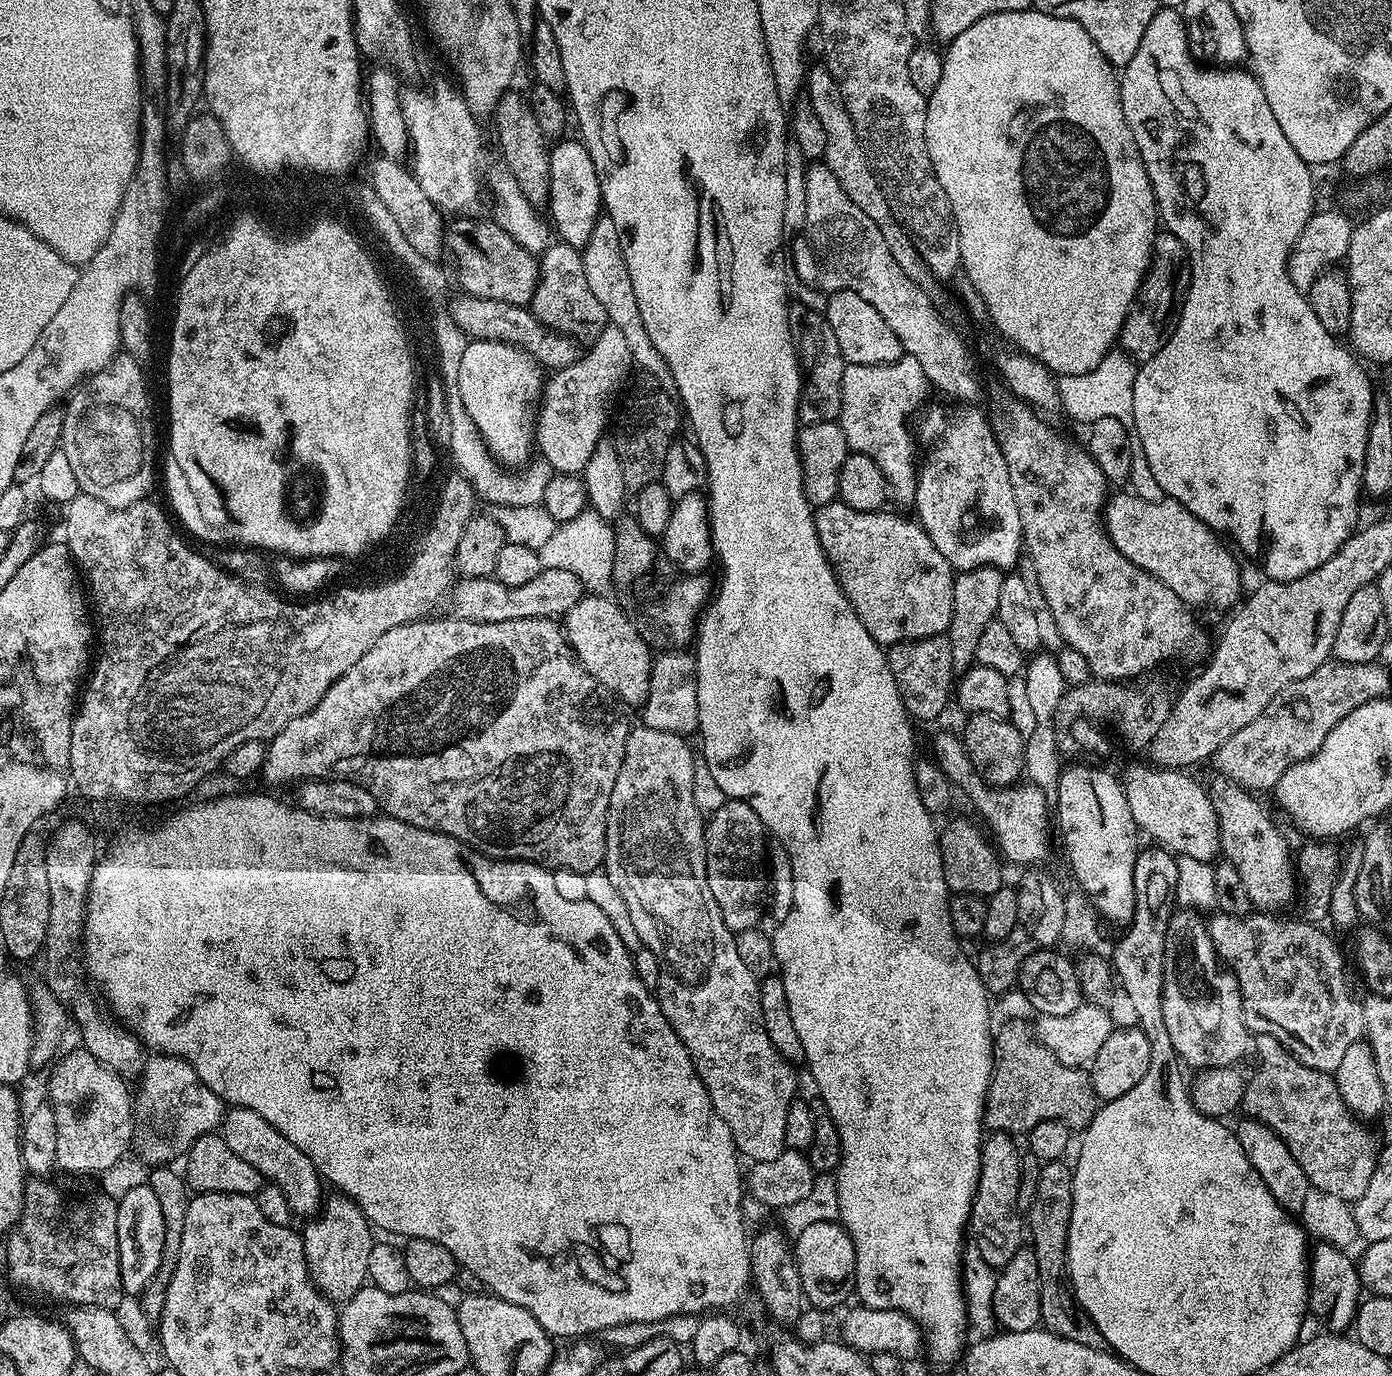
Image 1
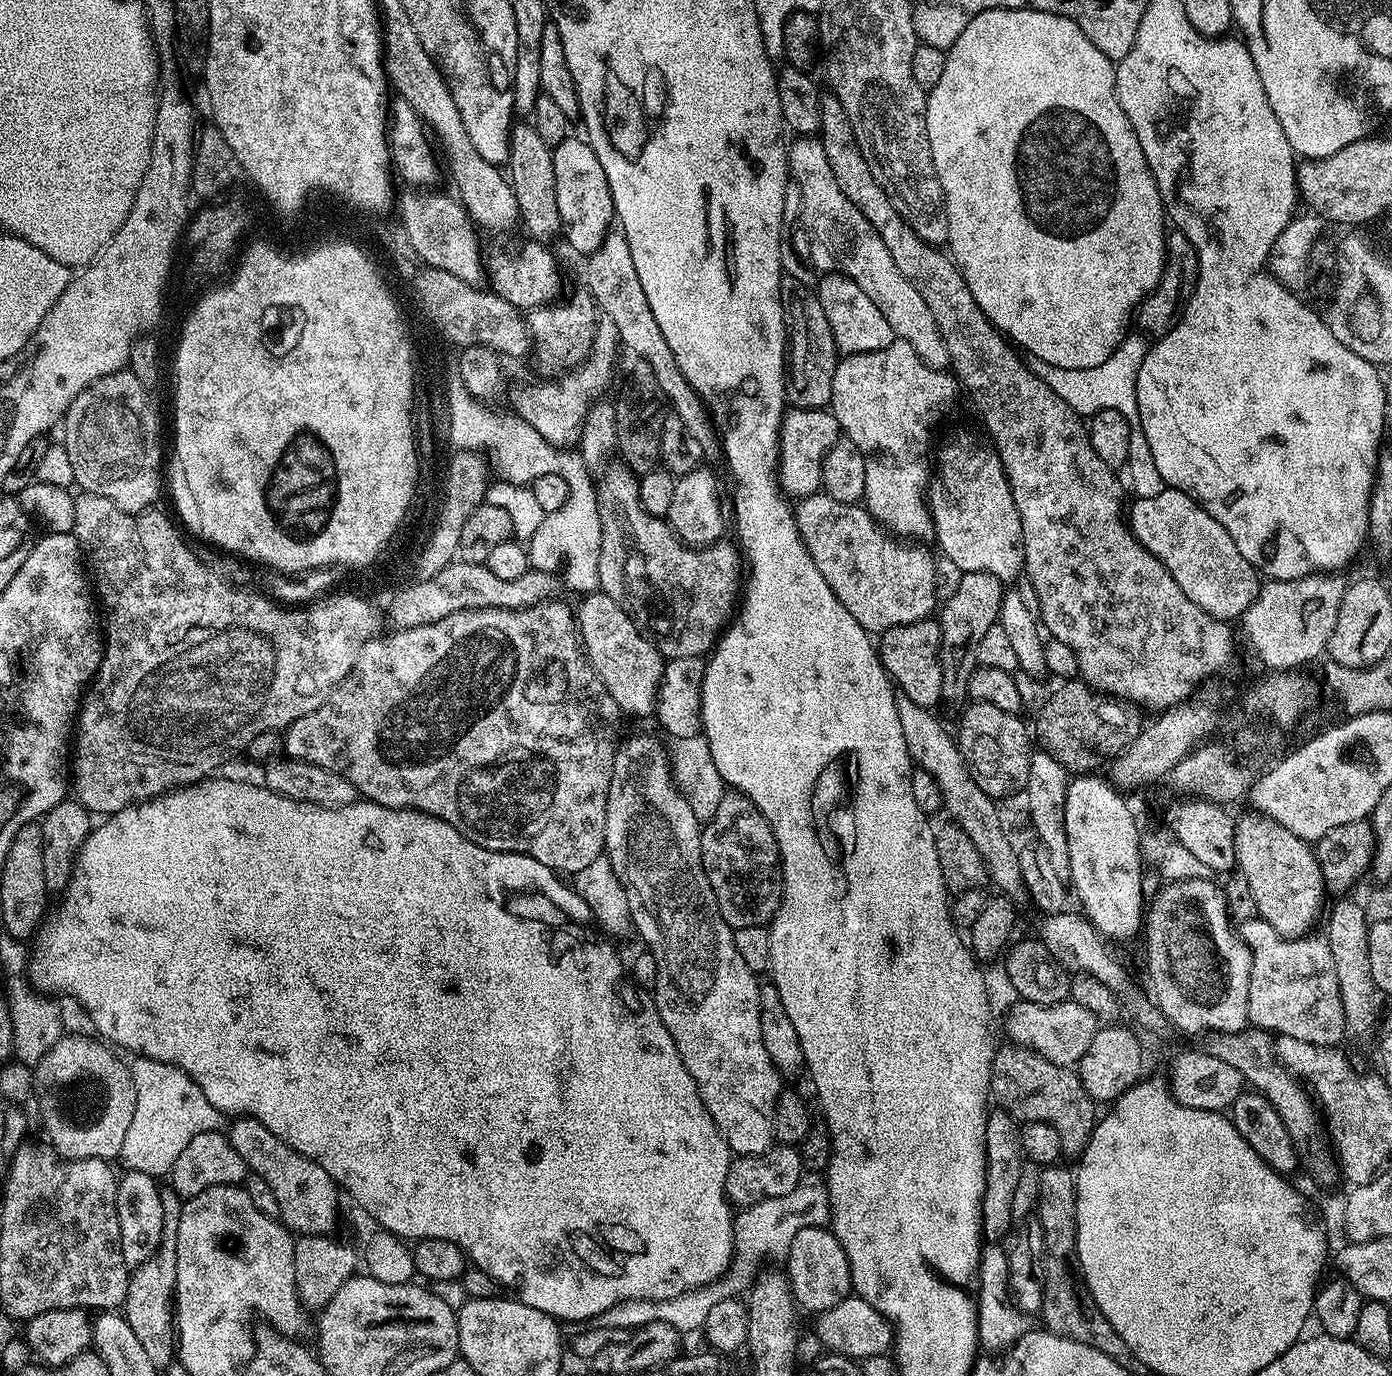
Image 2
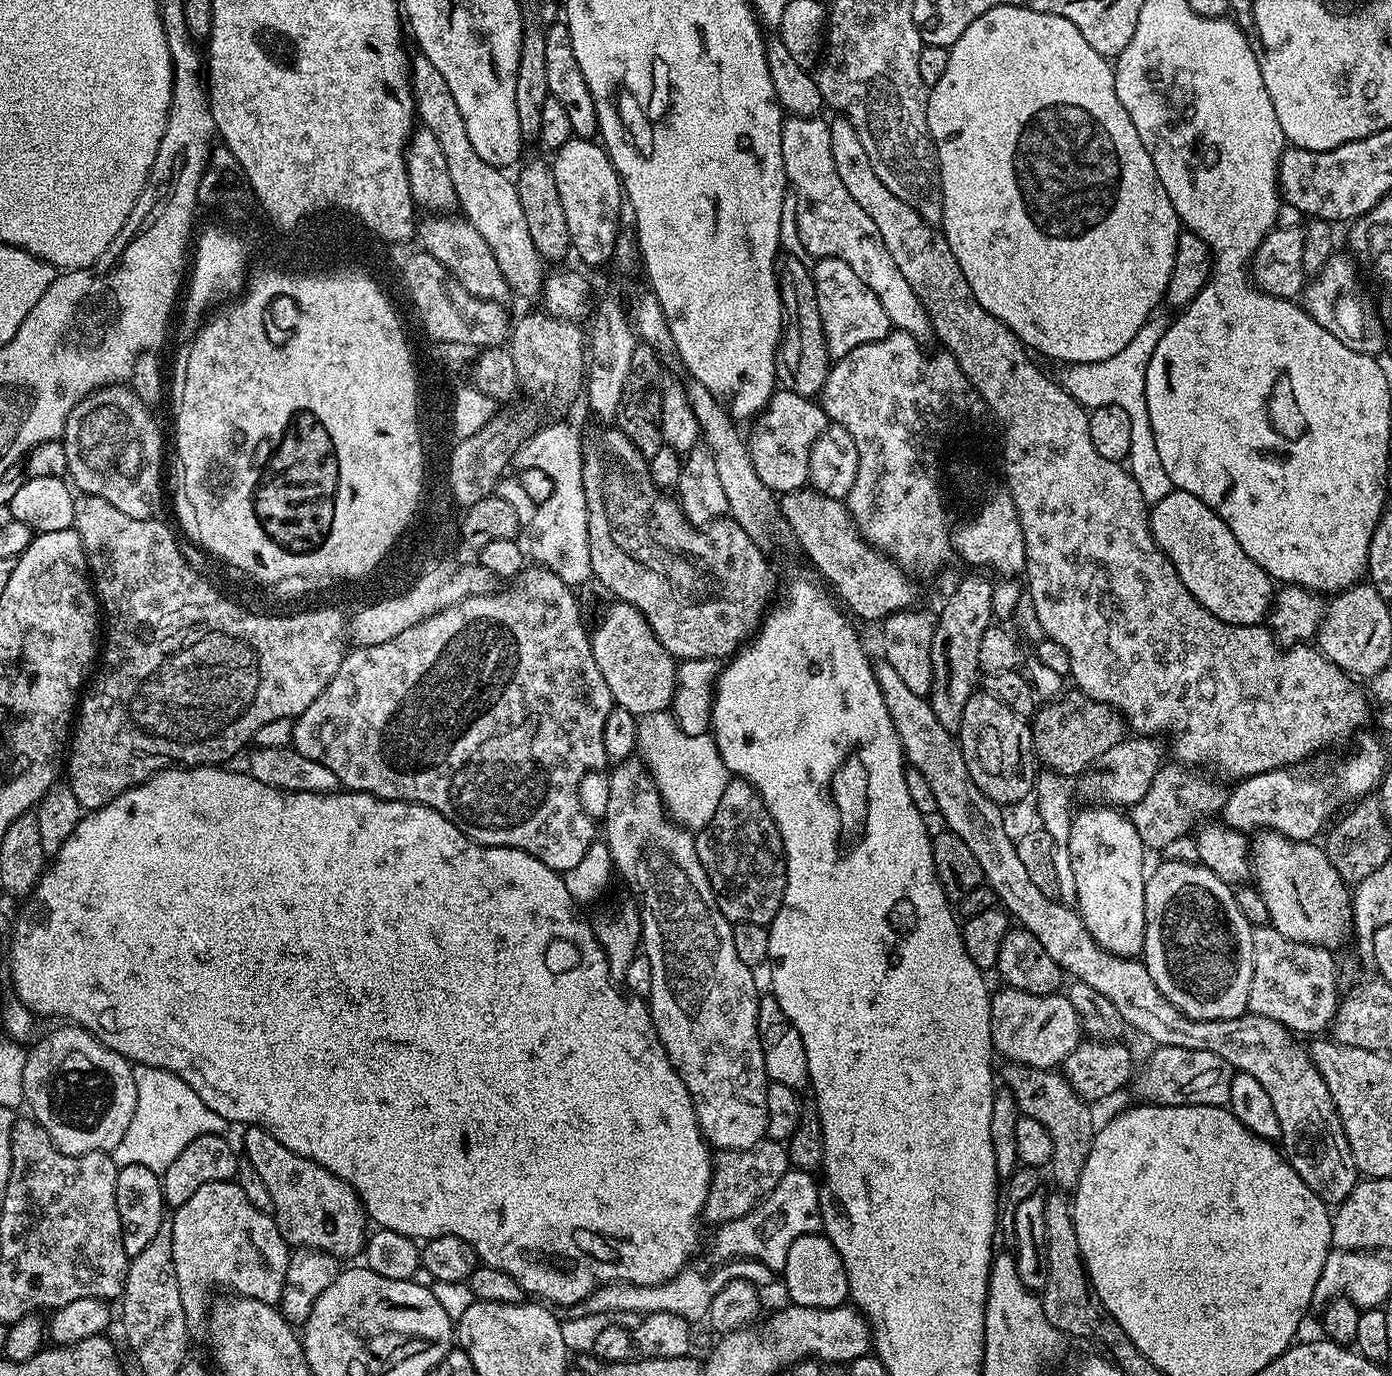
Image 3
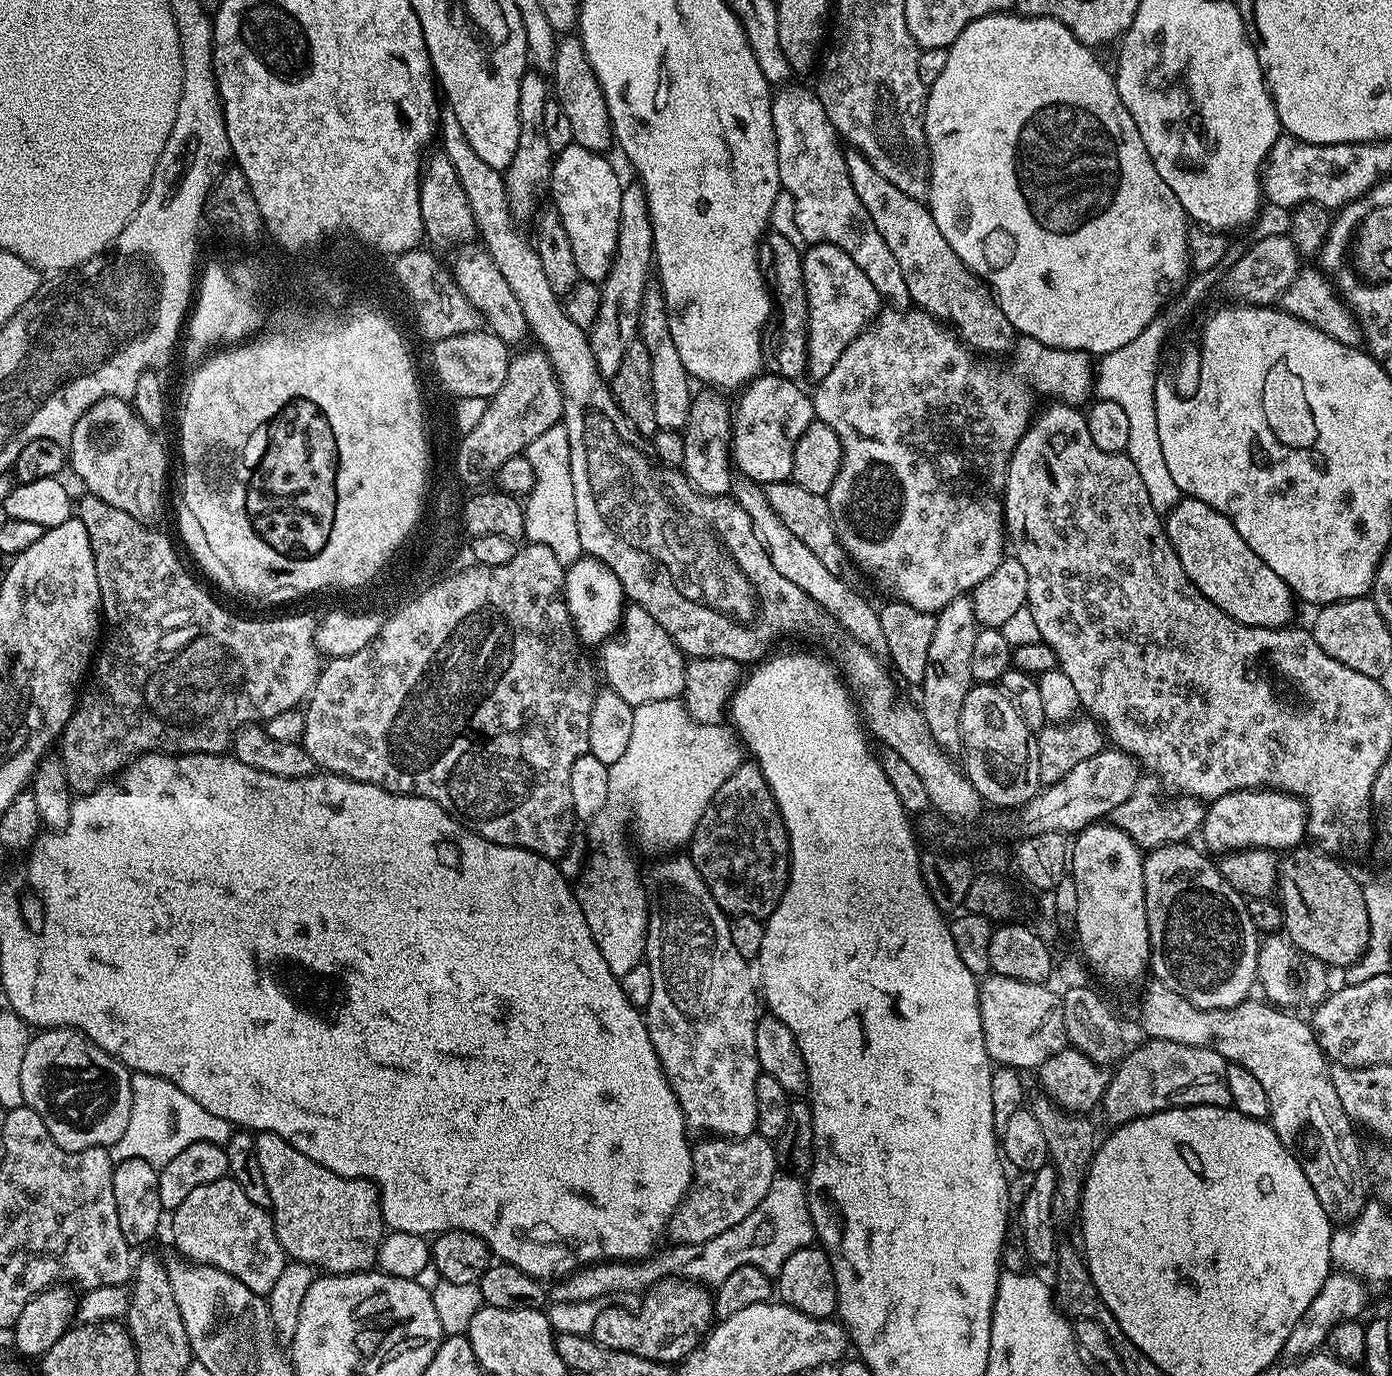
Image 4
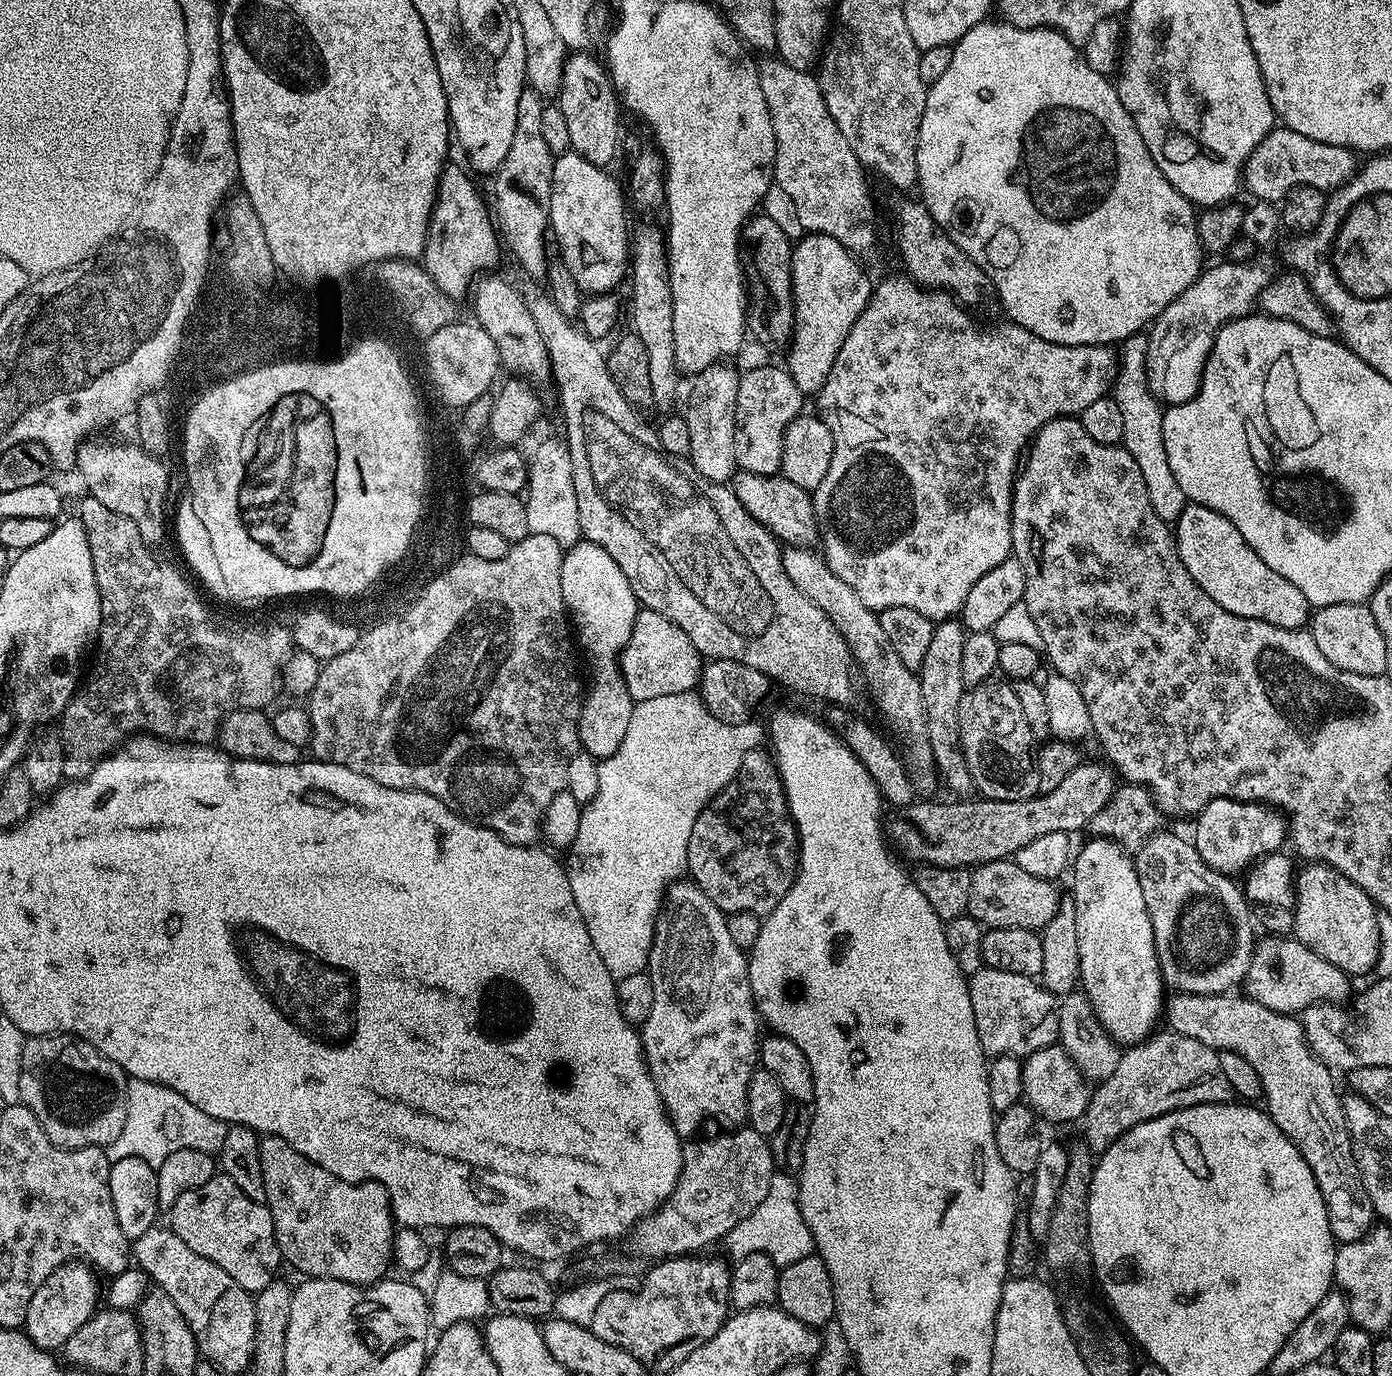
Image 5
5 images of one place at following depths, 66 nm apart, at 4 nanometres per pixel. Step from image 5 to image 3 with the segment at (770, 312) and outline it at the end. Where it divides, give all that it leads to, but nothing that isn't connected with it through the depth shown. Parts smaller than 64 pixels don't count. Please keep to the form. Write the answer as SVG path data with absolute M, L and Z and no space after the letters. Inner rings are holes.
M781 255L776 262L776 281L780 287L782 305L782 335L776 350L776 378L779 387L786 392L819 397L828 377L830 357L822 320L818 314L818 294L814 290L809 265L796 256Z

